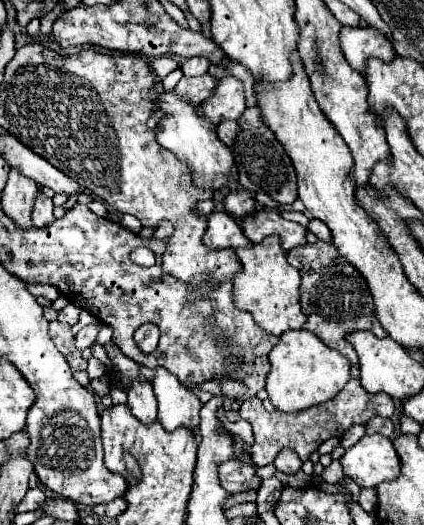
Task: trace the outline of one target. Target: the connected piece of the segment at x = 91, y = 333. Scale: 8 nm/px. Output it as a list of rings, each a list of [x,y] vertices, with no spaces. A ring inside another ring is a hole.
[[[92,322],[92,324],[84,326],[84,328],[76,334],[76,346],[78,346],[80,350],[94,346],[98,332],[100,332],[100,324],[98,324],[98,322]]]

